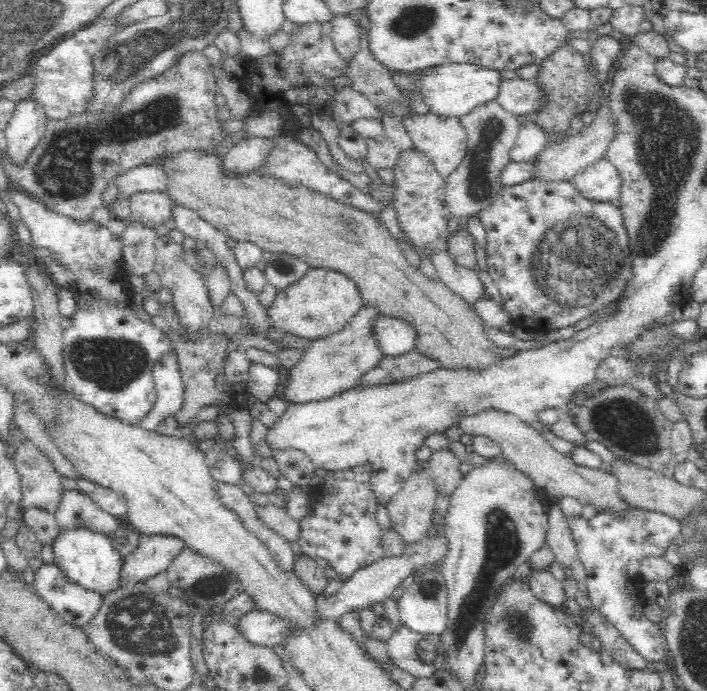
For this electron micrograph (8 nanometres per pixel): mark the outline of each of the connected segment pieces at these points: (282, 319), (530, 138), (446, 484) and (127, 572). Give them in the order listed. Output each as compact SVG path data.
M311 266L302 280L277 292L268 313L276 328L316 340L340 330L362 303L358 283L352 277L336 269Z
M524 119L520 122L511 158L514 162L536 159L548 146L564 142L570 135L566 129L544 129L540 123Z
M450 447L438 448L431 452L426 473L432 478L438 493L451 495L456 490L463 477L460 463L460 458L450 450Z
M140 534L138 547L126 556L122 580L126 577L132 577L134 580L140 580L147 576L152 576L160 571L166 571L168 566L174 562L174 559L186 548L186 542L182 537L176 534Z

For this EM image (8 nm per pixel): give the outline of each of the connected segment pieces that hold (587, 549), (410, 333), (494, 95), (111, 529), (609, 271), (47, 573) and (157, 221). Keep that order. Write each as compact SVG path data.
M642 510L625 520L614 520L609 514L598 513L591 519L570 518L577 555L585 567L584 590L594 610L600 613L621 636L632 644L649 662L664 662L669 653L660 627L644 616L648 599L644 594L647 583L640 573L643 560L663 557L671 538L681 528L681 521L662 513Z
M384 316L376 320L376 337L386 356L400 356L416 347L418 327L400 317Z
M452 64L436 68L426 78L420 78L420 92L424 96L424 102L432 111L444 113L444 115L462 116L472 112L474 108L486 106L490 103L498 103L500 90L504 84L504 78L499 71L472 66L471 64Z
M75 490L65 492L56 520L62 531L88 530L112 538L118 530L129 527L121 517L104 511L86 494Z
M532 177L507 184L500 196L477 215L486 230L485 255L501 307L512 326L543 335L572 328L594 312L604 310L633 282L635 260L622 207L613 200L592 199L580 191L573 178L544 179Z
M55 562L43 563L36 572L29 575L36 592L40 593L56 614L75 627L90 624L104 604L99 594L68 580Z
M142 192L134 194L128 201L131 210L128 222L139 222L157 230L174 218L175 204L165 192Z

